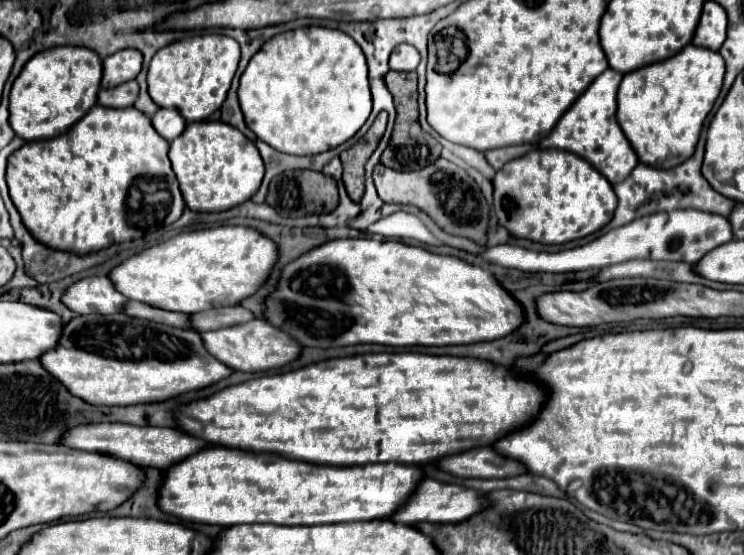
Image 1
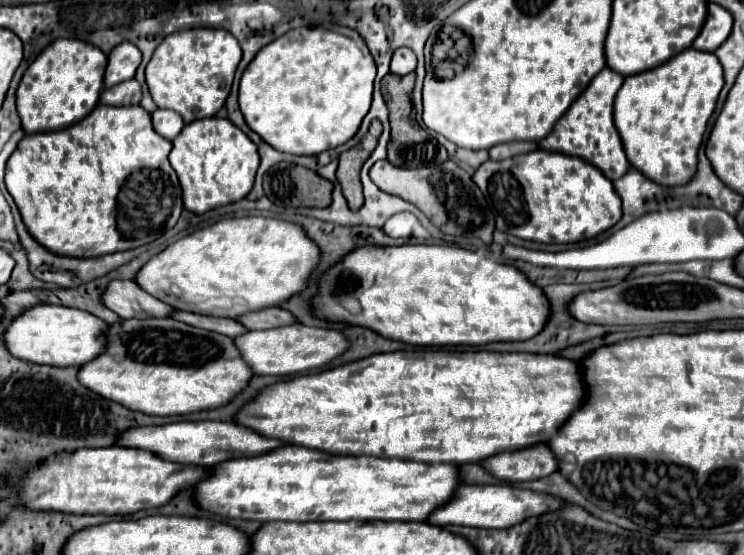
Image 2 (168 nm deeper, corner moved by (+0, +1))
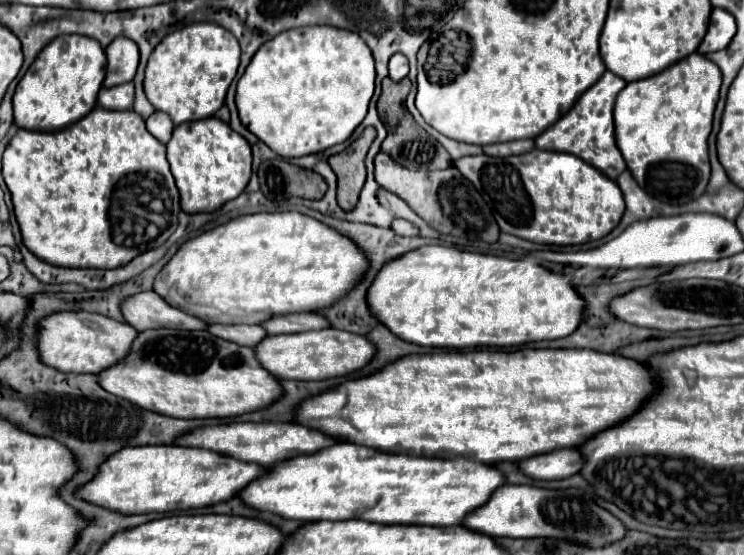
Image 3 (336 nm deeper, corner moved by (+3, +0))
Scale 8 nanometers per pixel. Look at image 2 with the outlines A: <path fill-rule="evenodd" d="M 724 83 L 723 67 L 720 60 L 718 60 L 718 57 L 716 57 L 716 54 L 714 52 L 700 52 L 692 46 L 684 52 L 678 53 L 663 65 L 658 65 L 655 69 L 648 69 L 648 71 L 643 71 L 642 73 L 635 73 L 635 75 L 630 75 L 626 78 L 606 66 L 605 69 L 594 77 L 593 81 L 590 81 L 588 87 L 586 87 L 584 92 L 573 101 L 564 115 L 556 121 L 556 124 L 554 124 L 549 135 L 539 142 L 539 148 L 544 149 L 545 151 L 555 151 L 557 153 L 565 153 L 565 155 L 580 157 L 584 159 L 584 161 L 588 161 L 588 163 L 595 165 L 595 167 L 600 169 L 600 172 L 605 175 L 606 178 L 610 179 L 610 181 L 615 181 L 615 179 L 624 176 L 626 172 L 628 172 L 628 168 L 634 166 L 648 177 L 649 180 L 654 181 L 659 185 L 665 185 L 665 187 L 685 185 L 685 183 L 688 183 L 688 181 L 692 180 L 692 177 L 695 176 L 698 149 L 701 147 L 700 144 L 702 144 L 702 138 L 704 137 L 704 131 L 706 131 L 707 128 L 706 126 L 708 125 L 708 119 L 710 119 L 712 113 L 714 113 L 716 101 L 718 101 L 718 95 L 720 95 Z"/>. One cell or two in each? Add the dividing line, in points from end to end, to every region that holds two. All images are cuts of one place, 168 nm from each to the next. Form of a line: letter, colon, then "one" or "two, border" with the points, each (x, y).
A: two, border (625, 78), (613, 101), (613, 125), (621, 138), (623, 150), (631, 165)

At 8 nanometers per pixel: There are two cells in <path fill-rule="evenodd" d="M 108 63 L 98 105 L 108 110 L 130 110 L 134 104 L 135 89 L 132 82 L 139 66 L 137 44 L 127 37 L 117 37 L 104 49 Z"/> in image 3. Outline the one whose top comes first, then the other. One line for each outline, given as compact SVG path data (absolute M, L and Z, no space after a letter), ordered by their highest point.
M117 37L104 51L108 63L102 87L111 88L132 81L140 59L137 44L127 37Z
M132 81L111 88L102 87L98 93L98 105L108 110L130 110L134 104L135 89Z

